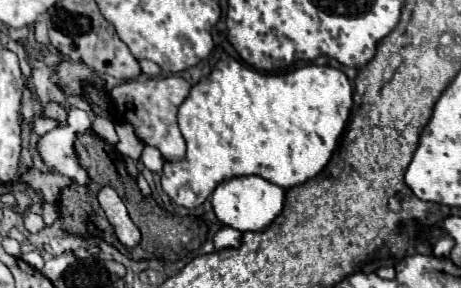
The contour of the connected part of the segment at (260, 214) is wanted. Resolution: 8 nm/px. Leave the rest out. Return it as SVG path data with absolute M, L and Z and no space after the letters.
M238 176L222 182L212 194L212 206L216 218L240 232L260 232L266 230L274 218L284 208L284 194L286 190L264 180L262 176Z

